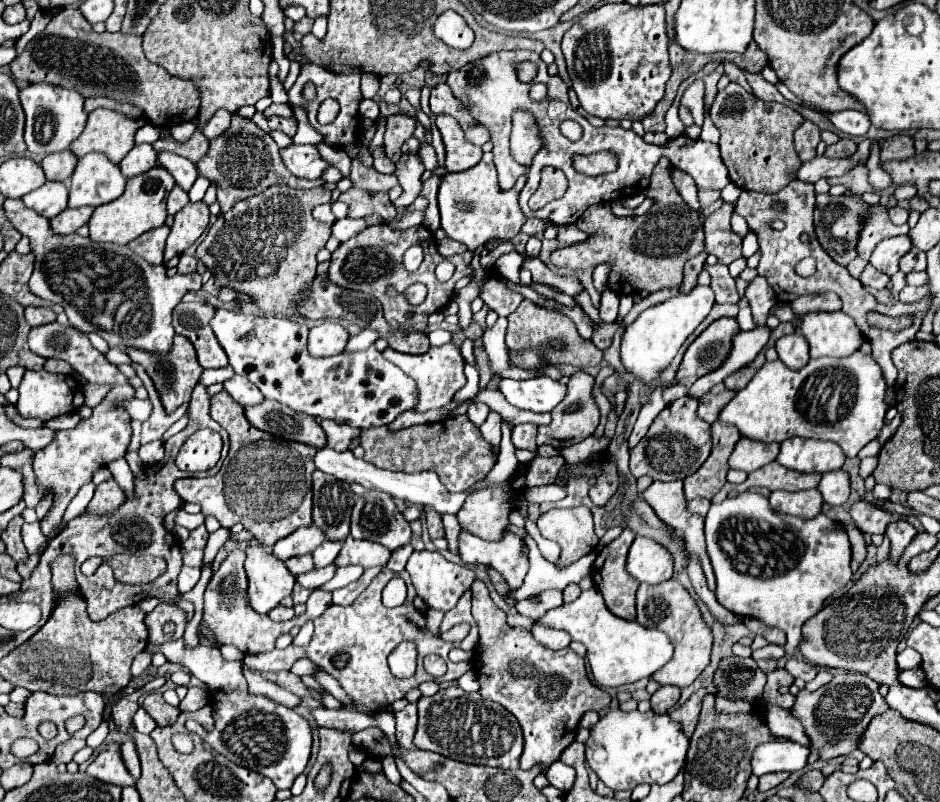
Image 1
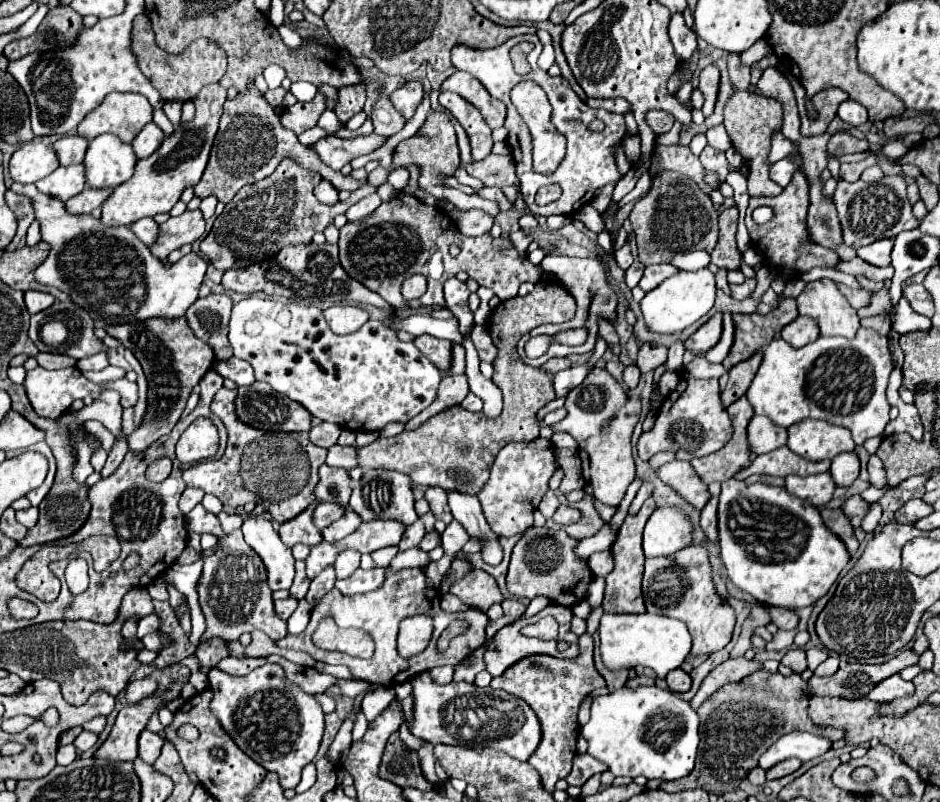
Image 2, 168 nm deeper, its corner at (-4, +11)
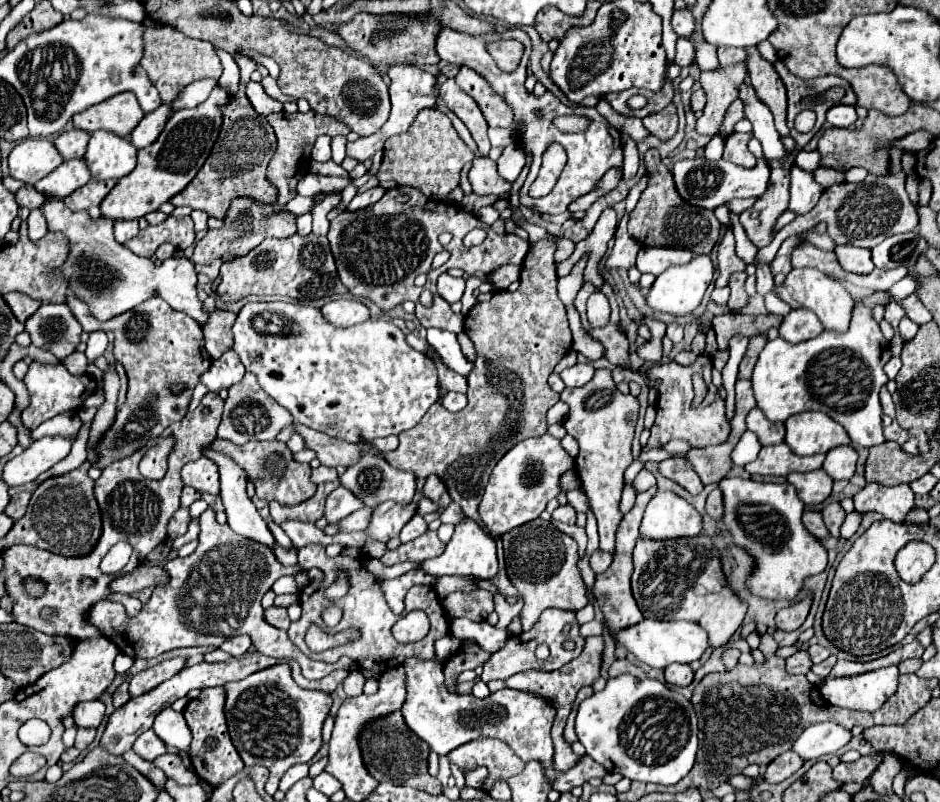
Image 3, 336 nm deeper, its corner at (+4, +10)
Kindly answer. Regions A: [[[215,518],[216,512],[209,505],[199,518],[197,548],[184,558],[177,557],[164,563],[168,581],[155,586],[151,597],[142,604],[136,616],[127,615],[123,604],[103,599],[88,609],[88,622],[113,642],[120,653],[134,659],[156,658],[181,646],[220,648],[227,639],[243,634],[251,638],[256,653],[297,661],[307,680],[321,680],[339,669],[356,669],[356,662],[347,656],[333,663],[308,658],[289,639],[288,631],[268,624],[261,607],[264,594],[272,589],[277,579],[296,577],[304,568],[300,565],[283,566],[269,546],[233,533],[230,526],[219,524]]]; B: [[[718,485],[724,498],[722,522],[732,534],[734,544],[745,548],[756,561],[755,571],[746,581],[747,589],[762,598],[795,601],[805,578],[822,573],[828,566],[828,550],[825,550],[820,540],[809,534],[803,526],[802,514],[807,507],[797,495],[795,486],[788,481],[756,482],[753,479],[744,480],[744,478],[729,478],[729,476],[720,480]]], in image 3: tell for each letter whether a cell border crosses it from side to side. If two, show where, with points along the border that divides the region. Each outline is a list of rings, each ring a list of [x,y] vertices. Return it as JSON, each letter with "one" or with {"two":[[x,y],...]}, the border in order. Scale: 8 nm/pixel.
{"A":"one","B":"one"}

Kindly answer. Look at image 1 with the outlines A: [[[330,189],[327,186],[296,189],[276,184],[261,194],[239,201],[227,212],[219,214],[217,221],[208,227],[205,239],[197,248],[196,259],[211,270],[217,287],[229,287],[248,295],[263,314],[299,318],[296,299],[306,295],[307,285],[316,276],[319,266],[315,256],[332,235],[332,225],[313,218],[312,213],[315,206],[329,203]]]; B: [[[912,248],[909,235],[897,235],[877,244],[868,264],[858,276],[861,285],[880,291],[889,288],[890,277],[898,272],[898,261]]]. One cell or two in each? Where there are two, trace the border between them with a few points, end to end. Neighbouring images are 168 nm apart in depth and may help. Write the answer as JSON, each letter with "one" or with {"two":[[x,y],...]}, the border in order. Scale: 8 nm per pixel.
{"A":"one","B":{"two":[[868,264],[879,271],[889,277]]}}

